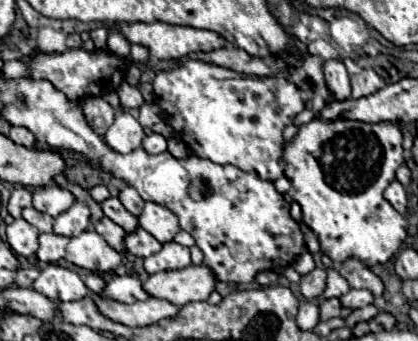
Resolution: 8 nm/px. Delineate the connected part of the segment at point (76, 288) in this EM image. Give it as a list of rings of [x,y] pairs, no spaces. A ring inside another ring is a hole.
[[[49,264],[41,270],[33,288],[51,300],[81,300],[91,294],[91,290],[83,284],[77,272]]]

